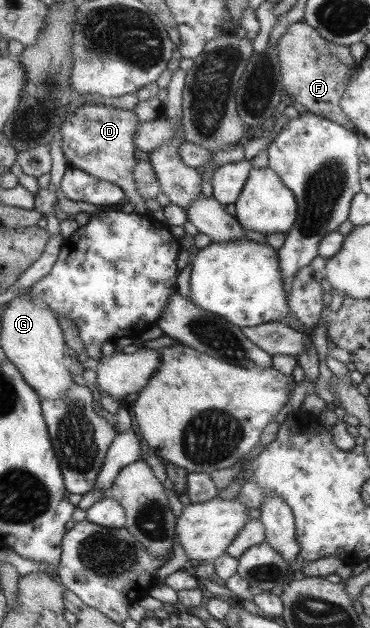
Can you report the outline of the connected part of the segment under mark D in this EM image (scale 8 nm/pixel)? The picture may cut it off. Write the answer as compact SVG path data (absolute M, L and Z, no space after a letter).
M108 103L84 104L74 110L74 115L67 115L59 127L61 150L68 165L84 171L84 173L97 180L107 181L117 185L125 195L124 201L128 201L134 206L133 211L136 214L149 215L150 211L146 209L144 199L138 195L134 185L134 177L132 177L134 164L136 164L136 159L134 159L134 132L136 132L136 126L138 124L140 124L140 121L134 115L133 110L116 108Z

